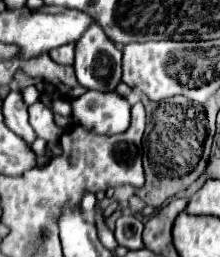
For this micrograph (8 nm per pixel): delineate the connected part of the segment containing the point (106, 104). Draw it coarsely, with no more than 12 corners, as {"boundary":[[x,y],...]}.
{"boundary":[[88,90],[72,120],[98,134],[120,134],[130,104],[116,92]]}

